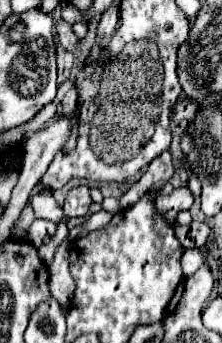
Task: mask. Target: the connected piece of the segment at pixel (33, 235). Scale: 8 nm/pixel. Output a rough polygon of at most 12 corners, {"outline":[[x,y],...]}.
{"outline":[[35,219],[29,241],[41,247],[47,235],[55,235],[57,223]]}

